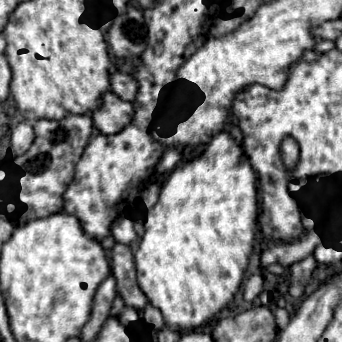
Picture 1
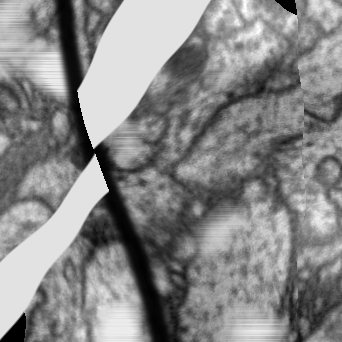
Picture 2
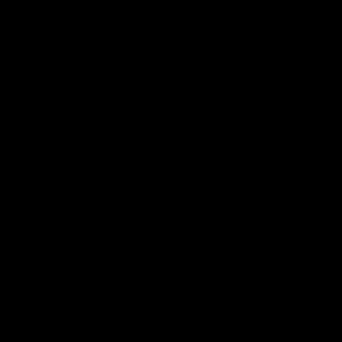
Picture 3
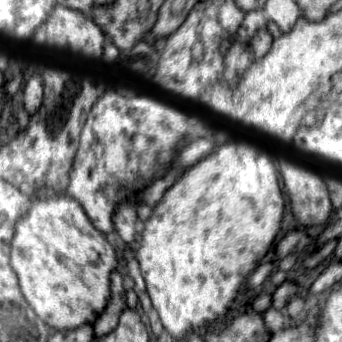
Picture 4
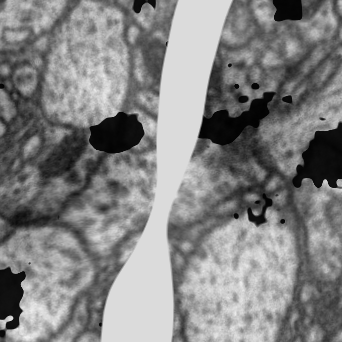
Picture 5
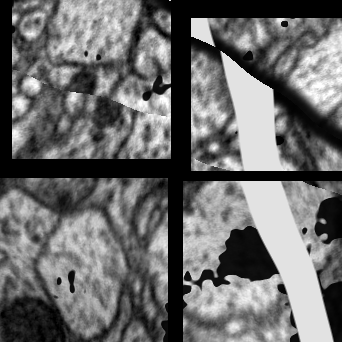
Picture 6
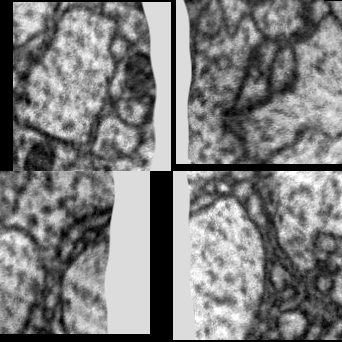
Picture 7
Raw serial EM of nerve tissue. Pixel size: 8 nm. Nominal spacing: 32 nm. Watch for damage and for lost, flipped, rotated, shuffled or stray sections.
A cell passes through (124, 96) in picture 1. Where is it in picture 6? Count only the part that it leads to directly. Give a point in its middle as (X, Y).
(165, 19)

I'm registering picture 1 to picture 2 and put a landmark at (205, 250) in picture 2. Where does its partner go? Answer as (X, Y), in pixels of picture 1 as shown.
(165, 198)

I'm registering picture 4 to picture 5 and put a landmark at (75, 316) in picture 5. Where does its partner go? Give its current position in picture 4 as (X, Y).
(115, 295)

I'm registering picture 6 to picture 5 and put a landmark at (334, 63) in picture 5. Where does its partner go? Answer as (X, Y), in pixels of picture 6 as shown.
(301, 49)

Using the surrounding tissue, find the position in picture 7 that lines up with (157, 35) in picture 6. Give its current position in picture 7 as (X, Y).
(118, 123)

